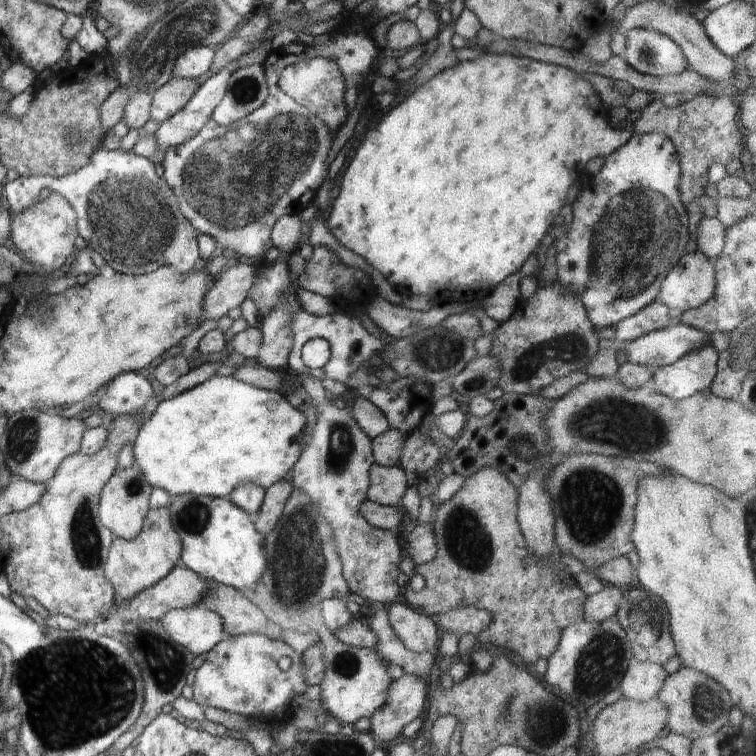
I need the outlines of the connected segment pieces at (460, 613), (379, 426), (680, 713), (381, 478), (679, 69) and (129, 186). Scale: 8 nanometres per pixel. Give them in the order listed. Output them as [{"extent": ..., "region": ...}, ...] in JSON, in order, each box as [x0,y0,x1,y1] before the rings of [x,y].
[{"extent":[432,607,491,636],"region":[[[474,607],[449,609],[432,616],[440,631],[450,631],[459,636],[464,633],[479,635],[491,623],[486,610]]]},{"extent":[350,395,390,439],"region":[[[356,395],[353,399],[354,403],[350,408],[350,413],[362,429],[362,432],[365,432],[373,439],[390,429],[385,414],[378,406],[372,404],[371,400],[360,395]]]},{"extent":[658,666,732,741],"region":[[[686,666],[680,667],[667,676],[658,699],[667,706],[669,712],[665,733],[683,734],[692,741],[701,736],[714,735],[727,723],[728,712],[732,708],[726,688],[722,688],[716,680],[710,680],[710,676],[702,672],[694,672],[692,668],[686,668]]]},{"extent":[367,462,409,505],"region":[[[374,462],[369,470],[369,479],[367,498],[381,505],[400,505],[409,487],[406,472],[399,465],[387,467]]]},{"extent":[622,29,690,77],"region":[[[630,29],[626,36],[628,38],[627,45],[622,56],[637,71],[646,75],[662,77],[681,75],[690,68],[683,50],[669,36],[647,29]]]},{"extent":[3,148,200,275],"region":[[[98,148],[89,163],[63,177],[32,175],[4,183],[3,197],[11,214],[38,201],[42,188],[63,196],[77,214],[81,236],[108,263],[109,272],[142,275],[162,265],[186,274],[200,258],[198,232],[182,214],[174,191],[158,176],[155,163],[132,150]]]}]

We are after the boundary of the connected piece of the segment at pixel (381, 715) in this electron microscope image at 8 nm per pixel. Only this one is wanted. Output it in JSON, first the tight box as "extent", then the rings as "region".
{"extent":[370,673,427,754],"region":[[[404,673],[391,682],[387,701],[371,718],[370,734],[389,754],[391,744],[402,738],[402,729],[422,714],[427,678]]]}

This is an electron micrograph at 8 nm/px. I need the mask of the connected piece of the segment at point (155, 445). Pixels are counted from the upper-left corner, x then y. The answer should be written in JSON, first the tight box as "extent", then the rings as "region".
{"extent":[133,375,306,499],"region":[[[214,375],[211,379],[194,388],[185,390],[183,393],[177,394],[172,398],[160,400],[154,412],[141,424],[139,433],[133,442],[135,462],[138,463],[138,466],[144,472],[148,484],[151,484],[152,488],[160,487],[166,490],[171,498],[175,498],[178,495],[206,495],[214,498],[228,499],[229,494],[234,488],[244,484],[244,482],[256,483],[267,489],[271,484],[282,480],[300,456],[302,450],[300,444],[303,442],[305,422],[306,419],[303,412],[294,408],[294,405],[291,405],[280,392],[259,389],[243,380],[238,380],[232,375]]]}

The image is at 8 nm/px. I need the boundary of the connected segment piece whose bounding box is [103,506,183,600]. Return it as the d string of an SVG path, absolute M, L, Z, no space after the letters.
M165 506L149 509L138 536L132 540L122 537L113 539L104 560L103 574L114 586L116 599L128 600L162 580L176 566L176 561L181 558L182 549L182 539L171 523L169 508Z

